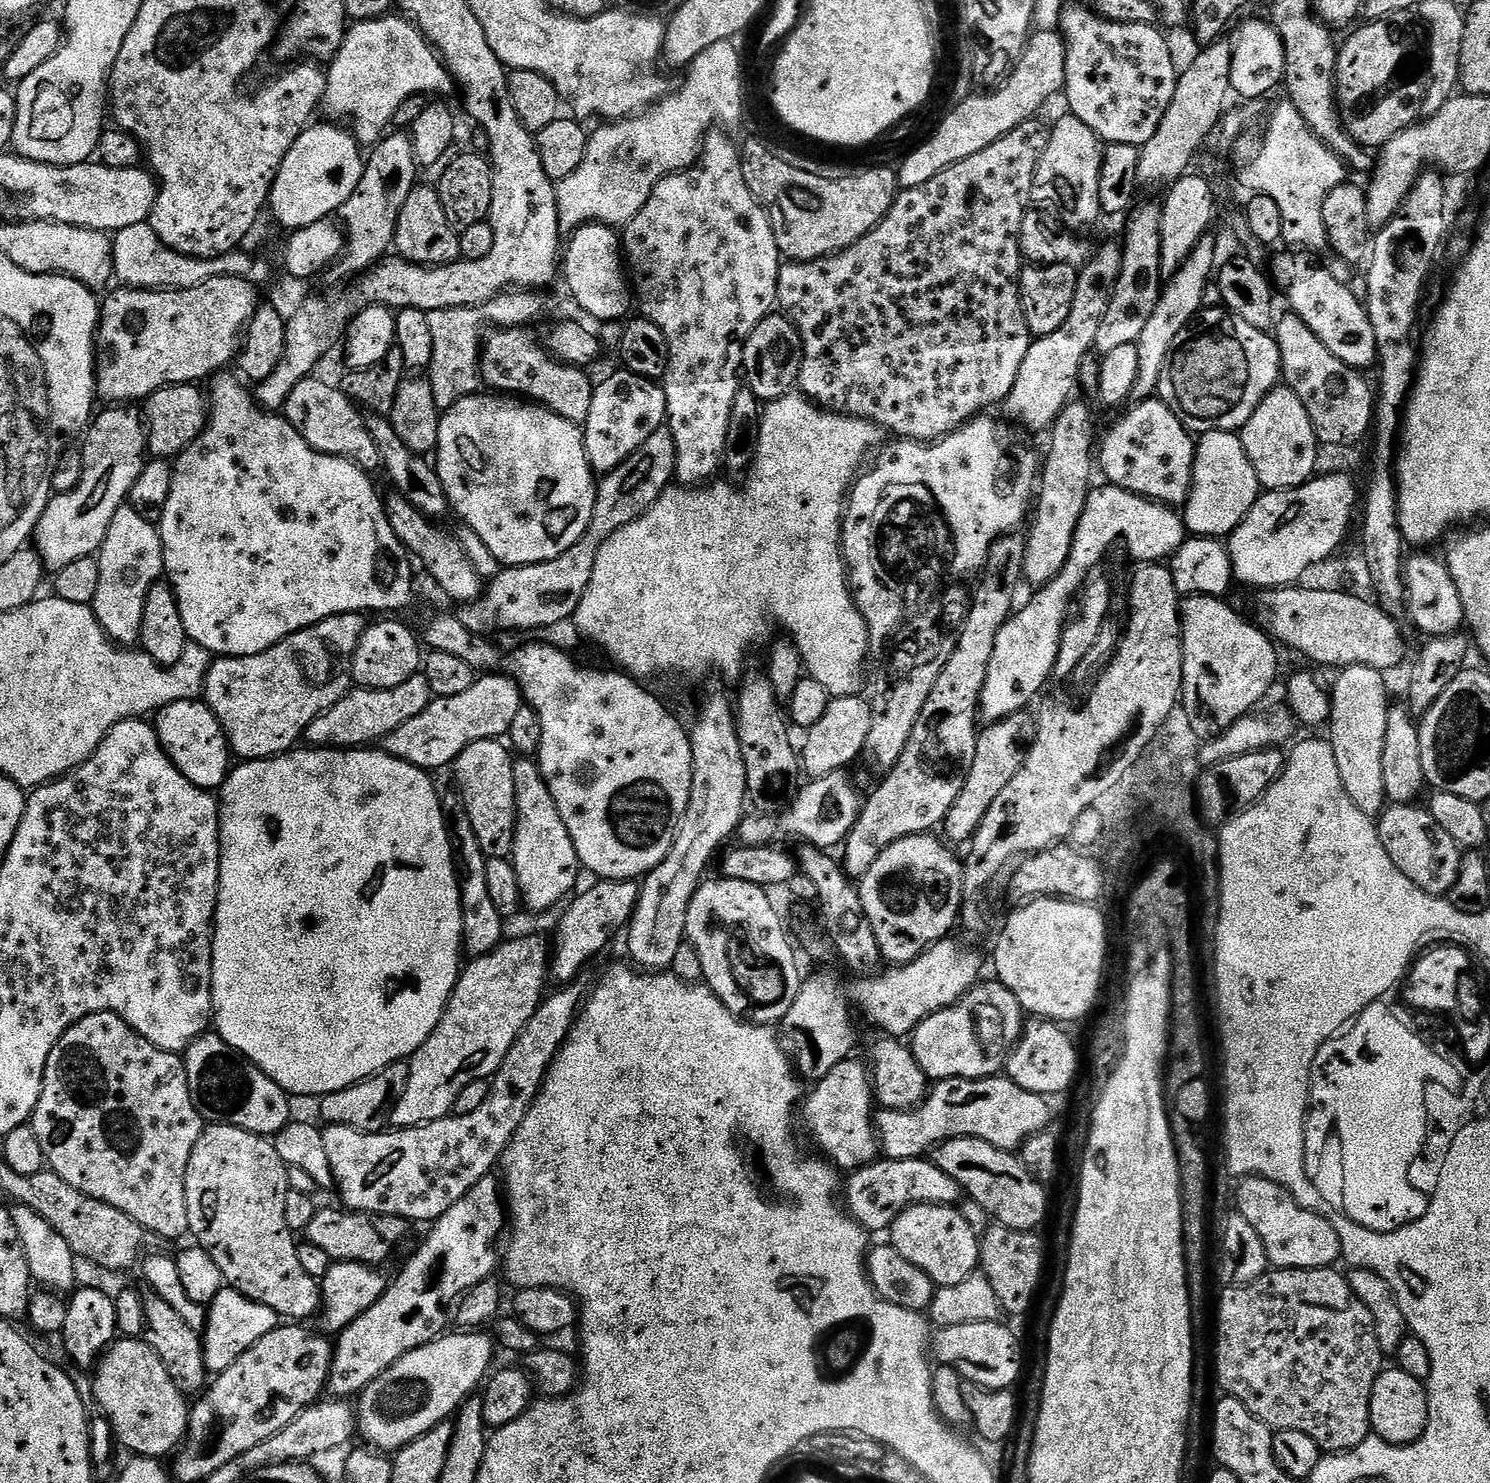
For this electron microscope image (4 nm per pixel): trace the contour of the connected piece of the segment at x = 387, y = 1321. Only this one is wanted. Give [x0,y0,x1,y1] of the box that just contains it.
[327,1175,506,1398]

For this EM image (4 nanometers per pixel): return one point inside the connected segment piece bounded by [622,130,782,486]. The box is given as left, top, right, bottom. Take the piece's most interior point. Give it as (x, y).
(702, 257)

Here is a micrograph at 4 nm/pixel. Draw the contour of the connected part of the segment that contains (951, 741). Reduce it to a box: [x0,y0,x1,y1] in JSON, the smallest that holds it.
[842,534,1026,881]

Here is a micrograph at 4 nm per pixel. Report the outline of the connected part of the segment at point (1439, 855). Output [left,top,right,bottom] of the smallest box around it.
[1378,804,1462,897]

